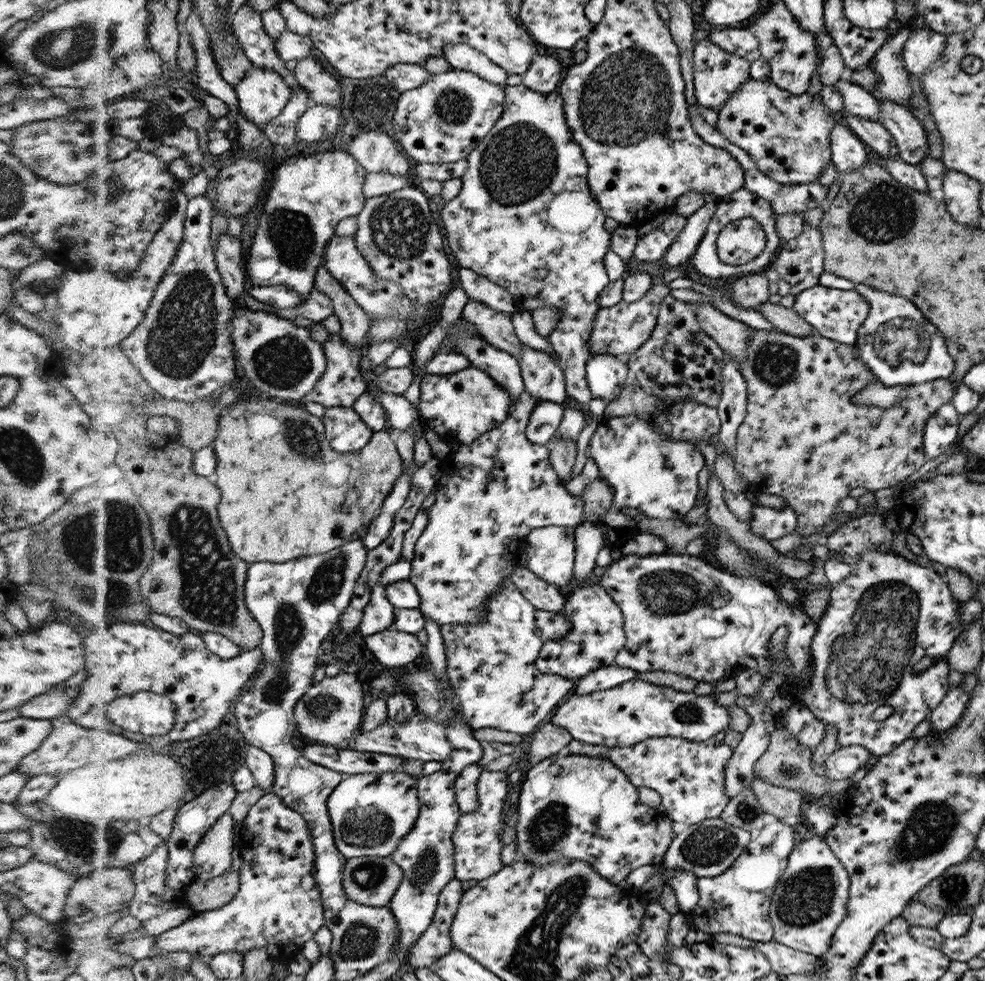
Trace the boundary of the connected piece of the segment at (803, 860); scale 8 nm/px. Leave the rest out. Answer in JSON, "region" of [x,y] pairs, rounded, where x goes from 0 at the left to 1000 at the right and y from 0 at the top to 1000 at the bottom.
{"region":[[[826,852],[816,858],[809,856],[800,875],[799,887],[784,912],[782,935],[787,945],[784,959],[830,976],[840,971],[848,958],[849,948],[860,936],[863,903],[860,885],[837,854]]]}

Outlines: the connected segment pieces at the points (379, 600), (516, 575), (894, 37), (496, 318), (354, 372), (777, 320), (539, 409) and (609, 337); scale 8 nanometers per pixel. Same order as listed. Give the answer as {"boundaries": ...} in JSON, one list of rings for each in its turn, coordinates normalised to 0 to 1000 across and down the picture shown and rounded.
{"boundaries":[[[[382,594],[378,598],[376,614],[366,631],[363,640],[365,651],[398,639],[401,634],[401,618],[393,611],[391,596]]],[[[526,578],[520,585],[520,591],[530,602],[532,610],[552,624],[571,624],[575,616],[574,607],[566,598],[546,589],[535,578]]],[[[906,19],[901,28],[905,31],[899,43],[886,55],[881,67],[892,77],[892,85],[886,96],[892,102],[905,102],[924,111],[923,73],[917,64],[916,50],[924,39],[926,28],[921,28],[912,19]]],[[[476,305],[471,311],[471,326],[481,329],[493,349],[499,354],[514,358],[528,367],[528,347],[522,337],[522,323],[514,318],[504,317],[489,308]]],[[[347,337],[343,340],[335,340],[335,345],[328,352],[333,363],[333,378],[325,387],[324,393],[312,406],[305,408],[305,411],[310,414],[313,410],[323,410],[333,416],[356,415],[373,399],[373,390],[366,380],[366,357],[369,354],[359,354],[355,349],[349,347]]],[[[780,306],[769,313],[774,322],[785,330],[788,337],[808,344],[820,344],[827,339],[824,332],[818,326],[814,326],[806,315],[798,314],[789,307]]],[[[552,408],[548,410],[538,422],[532,439],[534,448],[542,453],[553,454],[563,444],[573,419],[574,416],[570,412]]],[[[666,290],[649,307],[639,309],[631,305],[623,312],[609,314],[604,335],[601,336],[600,362],[619,361],[630,365],[636,364],[642,357],[649,357],[664,339],[668,330],[670,313],[674,304],[681,300],[680,297],[678,290]]]]}

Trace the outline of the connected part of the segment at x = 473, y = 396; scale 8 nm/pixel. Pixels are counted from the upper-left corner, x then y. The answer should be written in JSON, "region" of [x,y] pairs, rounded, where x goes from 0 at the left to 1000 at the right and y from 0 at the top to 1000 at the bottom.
{"region":[[[480,372],[463,381],[431,381],[426,387],[425,430],[431,438],[440,438],[449,451],[475,454],[491,441],[510,433],[520,419],[519,400],[508,394],[493,378]]]}

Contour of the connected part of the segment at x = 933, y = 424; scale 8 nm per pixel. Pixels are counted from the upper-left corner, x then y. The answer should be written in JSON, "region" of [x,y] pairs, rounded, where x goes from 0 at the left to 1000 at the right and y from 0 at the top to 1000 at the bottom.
{"region":[[[964,410],[942,428],[937,442],[941,470],[954,466],[970,451],[975,436],[975,423],[968,410]]]}

